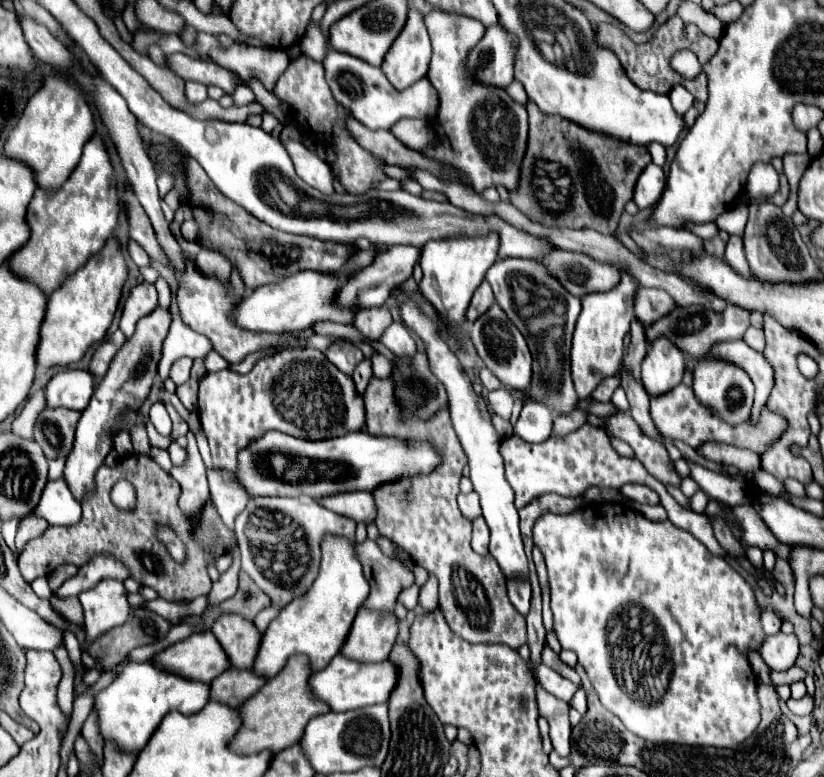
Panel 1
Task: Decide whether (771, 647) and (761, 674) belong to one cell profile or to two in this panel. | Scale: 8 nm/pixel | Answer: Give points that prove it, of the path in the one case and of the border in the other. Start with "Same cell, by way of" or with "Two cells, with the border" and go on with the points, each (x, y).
Two cells, with the border (757, 649), (757, 651), (760, 653), (761, 659), (764, 660), (764, 662), (770, 667), (771, 671)

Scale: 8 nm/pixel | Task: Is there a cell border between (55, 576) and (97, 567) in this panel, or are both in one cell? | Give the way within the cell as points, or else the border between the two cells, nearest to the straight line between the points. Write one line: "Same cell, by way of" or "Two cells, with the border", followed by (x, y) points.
Two cells, with the border (56, 593), (62, 587), (62, 584), (66, 582), (66, 580), (69, 580), (70, 578), (72, 578), (72, 576), (75, 576), (78, 573), (79, 567)

